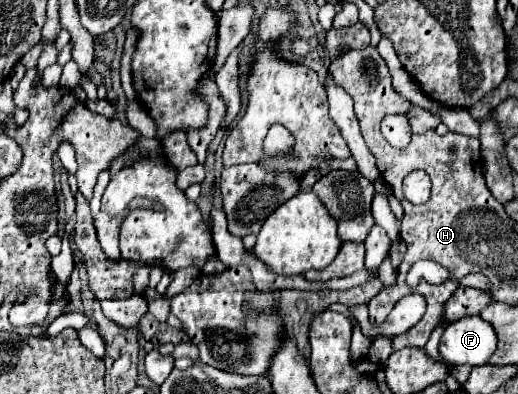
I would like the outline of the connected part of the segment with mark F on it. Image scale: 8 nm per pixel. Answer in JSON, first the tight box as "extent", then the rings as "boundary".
{"extent":[440,315,496,365],"boundary":[[[478,315],[450,323],[440,339],[440,355],[450,365],[484,365],[496,349],[496,333]]]}

